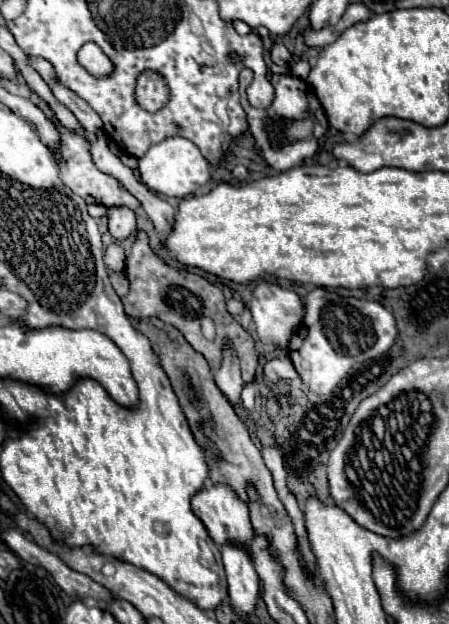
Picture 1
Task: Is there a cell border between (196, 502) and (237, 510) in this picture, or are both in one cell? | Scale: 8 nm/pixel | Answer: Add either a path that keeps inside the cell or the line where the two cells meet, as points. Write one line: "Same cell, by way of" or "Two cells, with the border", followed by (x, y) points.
Same cell, by way of (228, 497)

